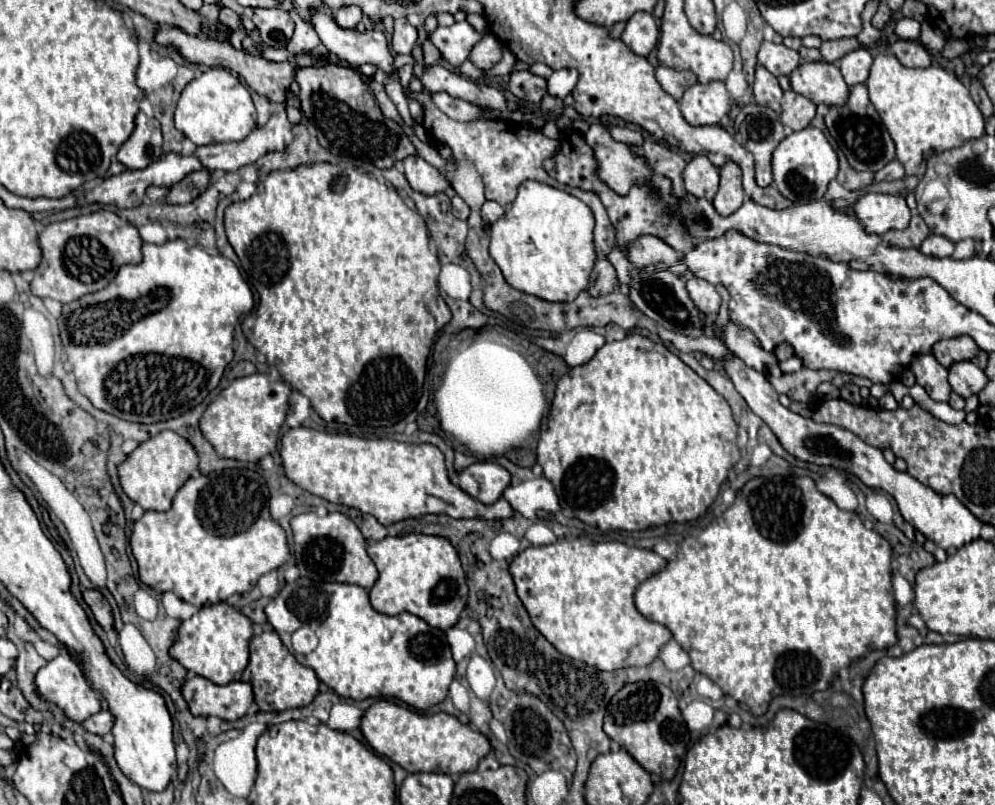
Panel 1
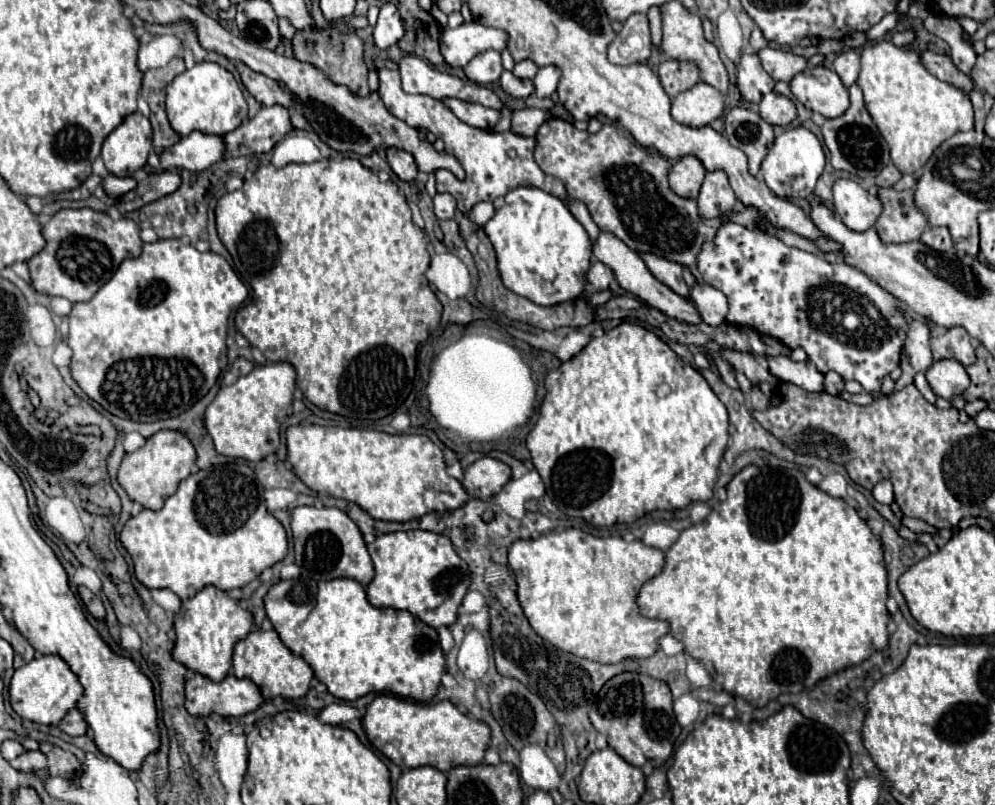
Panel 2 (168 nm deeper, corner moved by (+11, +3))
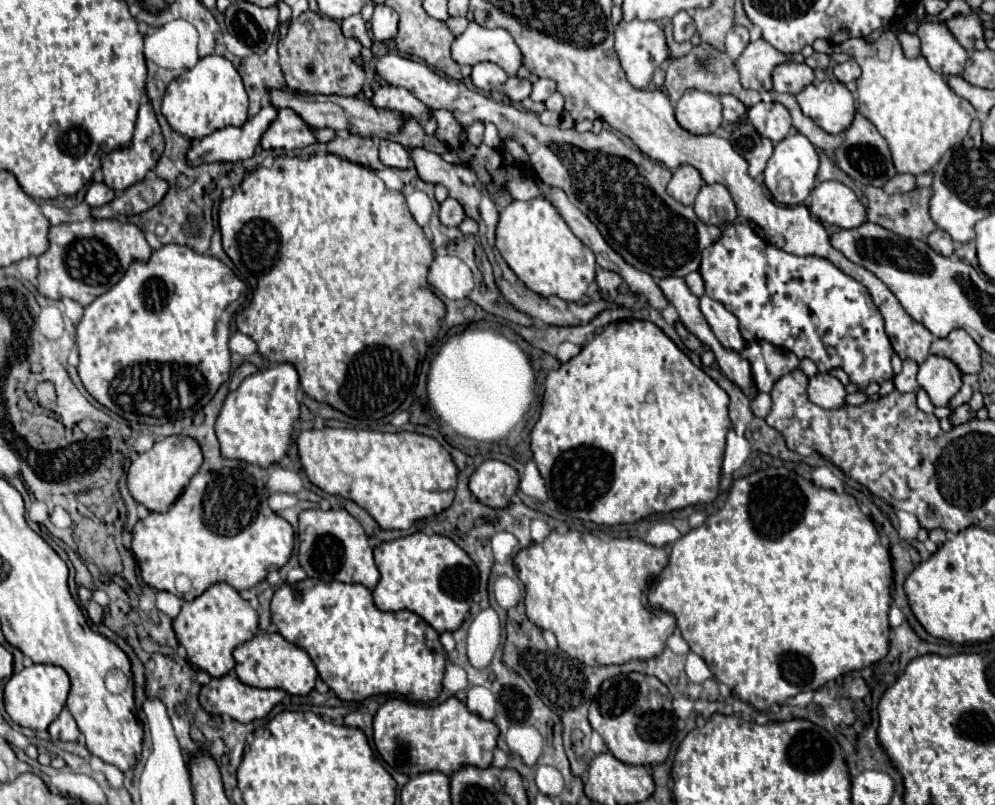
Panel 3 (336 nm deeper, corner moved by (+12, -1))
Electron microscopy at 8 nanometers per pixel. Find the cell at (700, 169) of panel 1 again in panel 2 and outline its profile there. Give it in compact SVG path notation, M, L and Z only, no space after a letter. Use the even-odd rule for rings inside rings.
M687 155L687 157L681 157L677 163L673 163L669 171L669 185L673 193L677 193L679 197L695 199L705 179L705 173L707 171L701 165L701 161L697 157Z

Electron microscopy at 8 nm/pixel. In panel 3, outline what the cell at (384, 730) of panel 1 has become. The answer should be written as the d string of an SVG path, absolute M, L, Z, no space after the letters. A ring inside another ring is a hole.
M450 697L440 705L420 705L402 699L390 699L374 715L374 745L382 759L396 771L414 777L424 771L452 775L456 769L474 765L490 767L496 747L498 727L472 715L462 701Z

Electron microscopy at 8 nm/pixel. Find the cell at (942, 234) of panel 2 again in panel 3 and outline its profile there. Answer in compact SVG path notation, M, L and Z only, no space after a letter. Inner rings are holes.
M942 229L932 231L932 233L928 235L926 243L928 243L928 245L936 251L936 253L940 253L940 255L944 255L944 257L952 257L952 253L954 253L954 247L952 247L952 237L950 237L948 233L944 233Z

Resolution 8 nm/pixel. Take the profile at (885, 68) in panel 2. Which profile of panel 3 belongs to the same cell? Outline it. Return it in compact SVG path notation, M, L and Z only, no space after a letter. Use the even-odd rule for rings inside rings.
M892 29L882 31L874 43L868 43L862 37L848 39L840 49L852 55L862 69L862 75L856 81L858 111L874 123L878 133L888 141L898 173L920 175L930 171L952 145L968 135L968 127L976 117L974 107L958 97L946 85L944 77L932 71L922 55L906 59Z

